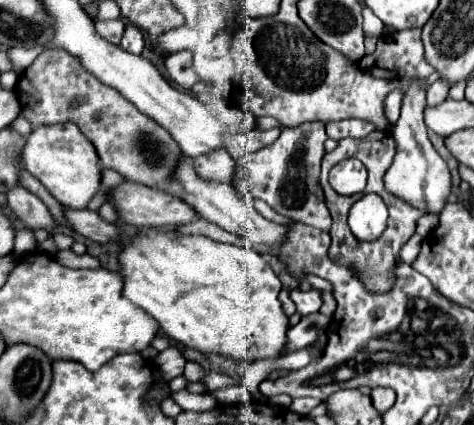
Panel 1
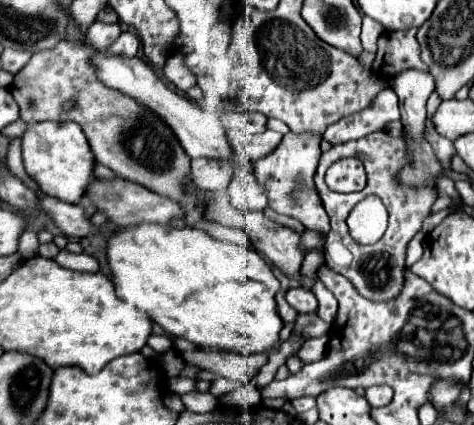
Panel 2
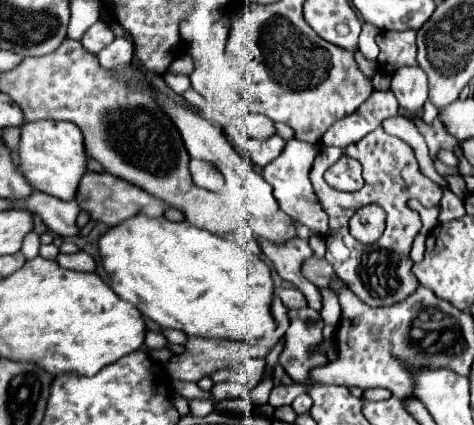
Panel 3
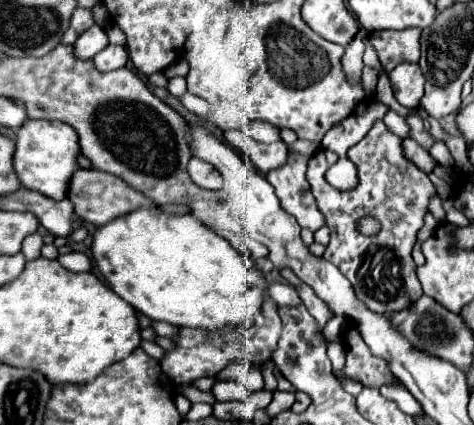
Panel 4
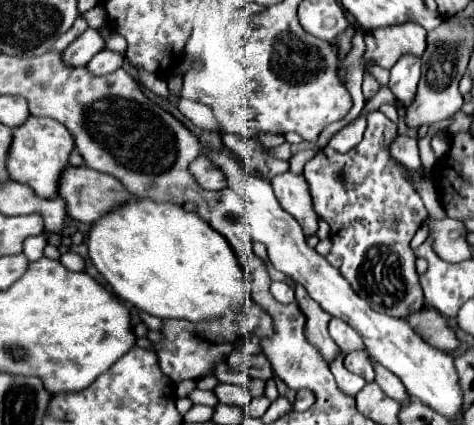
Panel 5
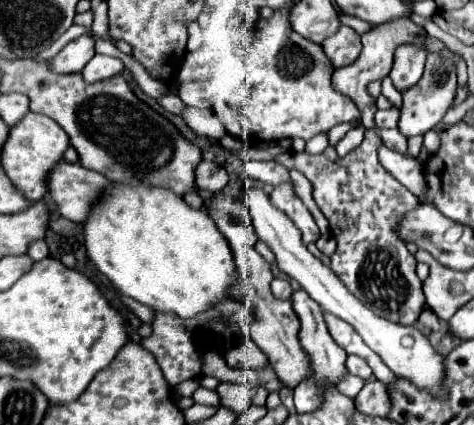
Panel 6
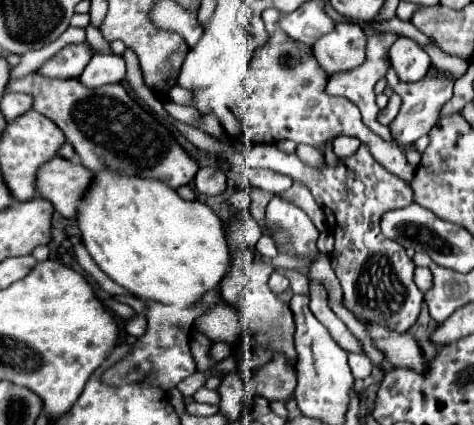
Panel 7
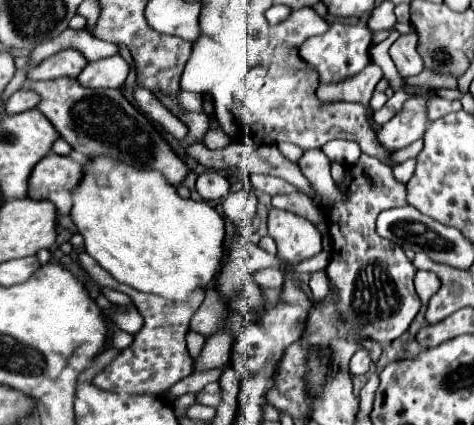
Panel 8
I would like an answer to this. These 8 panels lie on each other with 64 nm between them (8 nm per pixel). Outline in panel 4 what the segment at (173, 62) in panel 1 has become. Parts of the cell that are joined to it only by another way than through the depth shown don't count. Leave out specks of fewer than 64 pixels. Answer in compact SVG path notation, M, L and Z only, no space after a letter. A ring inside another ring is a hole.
M170 78L166 88L170 90L170 94L172 94L172 96L180 98L180 96L182 96L182 94L186 94L186 90L188 90L188 86L186 86L186 78Z

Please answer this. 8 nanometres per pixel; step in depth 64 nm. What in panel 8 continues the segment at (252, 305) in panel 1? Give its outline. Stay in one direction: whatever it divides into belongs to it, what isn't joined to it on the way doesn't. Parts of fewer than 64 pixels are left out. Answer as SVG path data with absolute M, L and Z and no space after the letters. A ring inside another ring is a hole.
M92 160L84 166L84 180L74 190L72 222L84 238L86 252L122 284L138 292L158 294L168 300L186 300L190 292L214 284L224 258L224 220L204 200L184 200L158 172L138 172L116 160Z

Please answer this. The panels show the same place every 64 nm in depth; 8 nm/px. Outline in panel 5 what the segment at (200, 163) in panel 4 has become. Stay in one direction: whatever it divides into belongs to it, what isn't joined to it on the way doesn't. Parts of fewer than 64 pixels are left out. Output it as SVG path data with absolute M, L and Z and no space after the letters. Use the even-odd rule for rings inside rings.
M198 156L198 158L190 164L190 174L194 176L194 180L196 180L204 190L222 190L222 188L226 188L224 174L222 174L210 160L204 160L204 156Z

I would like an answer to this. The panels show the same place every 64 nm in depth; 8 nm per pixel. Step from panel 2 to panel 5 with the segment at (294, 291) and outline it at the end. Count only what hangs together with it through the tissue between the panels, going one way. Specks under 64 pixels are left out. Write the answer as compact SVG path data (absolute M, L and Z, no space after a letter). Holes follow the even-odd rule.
M272 282L272 284L270 284L270 294L272 294L278 302L282 302L282 304L296 302L296 296L294 296L292 286L288 286L286 282Z

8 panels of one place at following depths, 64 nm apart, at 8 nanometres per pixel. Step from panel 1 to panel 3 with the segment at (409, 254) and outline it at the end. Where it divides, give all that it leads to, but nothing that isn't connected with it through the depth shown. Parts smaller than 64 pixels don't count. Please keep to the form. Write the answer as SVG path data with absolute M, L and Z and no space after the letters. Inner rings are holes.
M418 234L418 236L414 238L412 250L410 250L410 258L412 258L414 262L420 262L420 260L422 260L422 256L424 256L424 240L426 240L426 236L424 236L424 234Z

